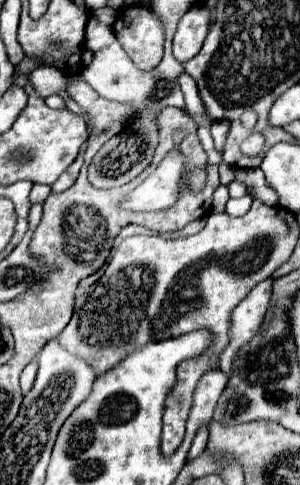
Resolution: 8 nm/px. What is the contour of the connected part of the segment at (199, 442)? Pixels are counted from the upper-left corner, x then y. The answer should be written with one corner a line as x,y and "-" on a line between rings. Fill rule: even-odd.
202,426
202,428
198,430
198,434
196,434
192,446
190,446
190,452
188,452
186,462
192,462
192,458
196,458
200,452
204,452
204,448
206,448
206,440
208,440
208,430
206,430
206,426

